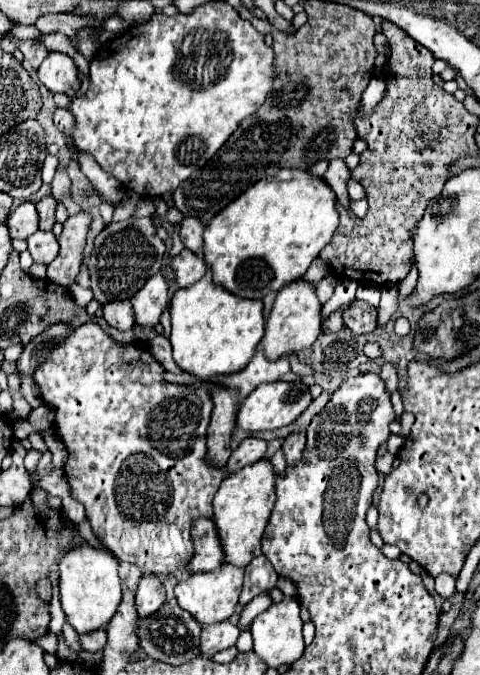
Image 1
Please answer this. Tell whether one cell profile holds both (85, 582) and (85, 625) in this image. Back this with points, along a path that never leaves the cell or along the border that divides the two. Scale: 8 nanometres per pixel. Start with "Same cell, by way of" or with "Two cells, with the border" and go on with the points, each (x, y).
Same cell, by way of (87, 604)

